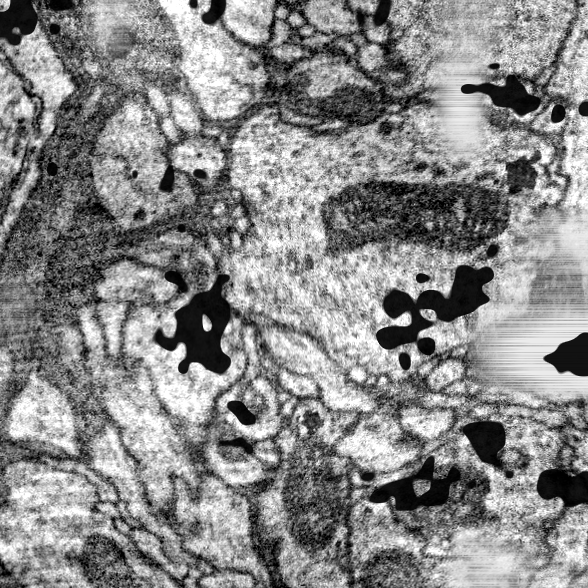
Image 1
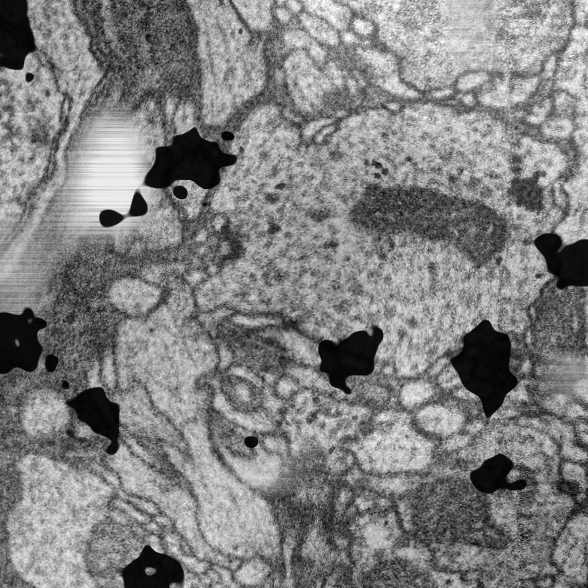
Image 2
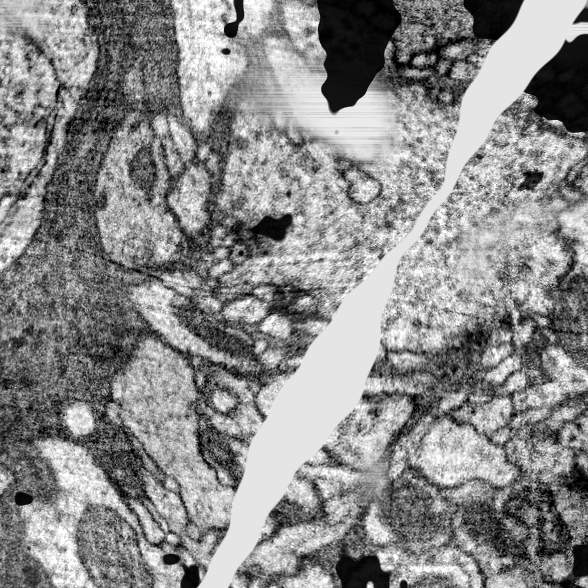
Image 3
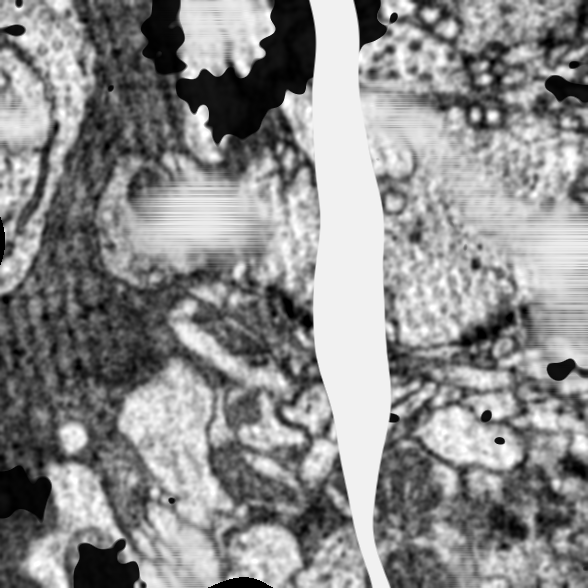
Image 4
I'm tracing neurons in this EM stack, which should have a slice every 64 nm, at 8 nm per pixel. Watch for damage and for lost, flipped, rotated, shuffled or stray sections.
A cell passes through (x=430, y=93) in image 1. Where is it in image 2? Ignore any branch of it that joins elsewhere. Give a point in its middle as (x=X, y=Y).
(x=443, y=94)

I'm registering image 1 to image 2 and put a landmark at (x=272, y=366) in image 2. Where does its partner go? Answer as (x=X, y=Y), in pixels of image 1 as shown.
(x=288, y=380)

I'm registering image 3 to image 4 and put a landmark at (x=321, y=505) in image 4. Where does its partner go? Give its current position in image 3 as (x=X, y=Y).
(x=356, y=537)

